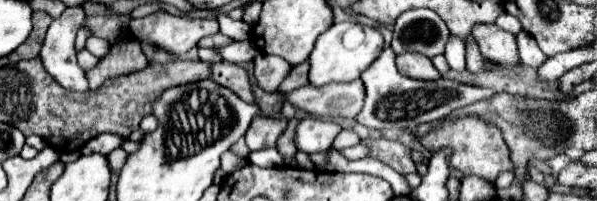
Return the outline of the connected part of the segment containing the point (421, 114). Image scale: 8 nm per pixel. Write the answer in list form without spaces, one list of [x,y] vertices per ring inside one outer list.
[[[385,48],[383,54],[361,74],[363,86],[365,86],[365,104],[361,112],[355,116],[355,120],[367,128],[385,130],[385,128],[407,128],[423,122],[435,122],[457,108],[463,108],[467,104],[473,104],[477,100],[483,100],[495,94],[489,88],[465,86],[447,78],[441,78],[435,82],[411,80],[397,72],[395,57],[391,48]]]

